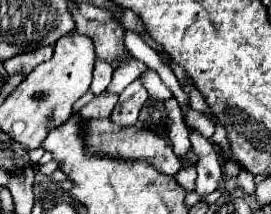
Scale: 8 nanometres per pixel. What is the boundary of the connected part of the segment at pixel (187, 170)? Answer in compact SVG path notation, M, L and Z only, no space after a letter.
M184 164L184 168L180 170L180 174L176 174L176 182L186 192L192 192L194 190L194 180L196 180L196 168L192 164Z

